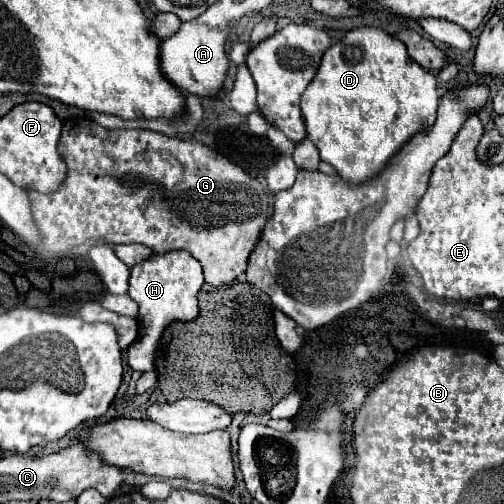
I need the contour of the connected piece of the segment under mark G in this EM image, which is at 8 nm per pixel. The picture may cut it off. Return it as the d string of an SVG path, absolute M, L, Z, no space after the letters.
M85 117L63 123L59 155L67 165L67 177L59 189L53 193L27 191L31 215L41 233L39 249L61 253L89 241L105 245L141 243L161 255L185 249L201 263L205 281L213 287L231 283L245 271L255 239L265 225L265 213L269 213L269 193L265 193L257 179L229 159L195 139L167 137L149 129L107 131L93 121L89 123Z

